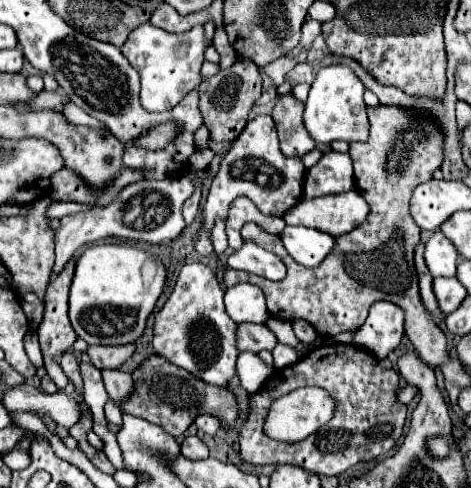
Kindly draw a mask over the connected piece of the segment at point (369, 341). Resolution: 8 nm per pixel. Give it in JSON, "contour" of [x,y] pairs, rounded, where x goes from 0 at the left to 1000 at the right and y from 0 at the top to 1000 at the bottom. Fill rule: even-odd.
{"contour":[[[798,619],[773,668],[752,684],[747,705],[781,717],[798,734],[837,721],[858,689],[858,639],[832,619]]]}

